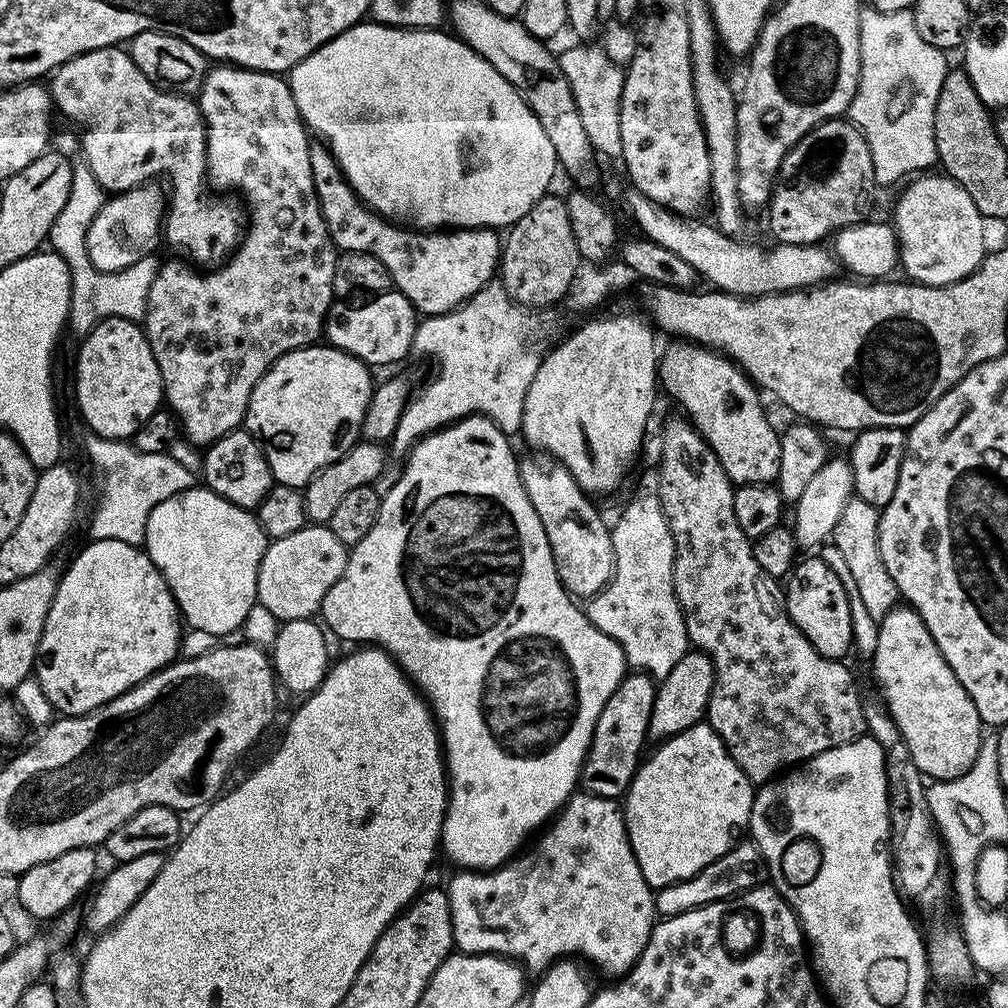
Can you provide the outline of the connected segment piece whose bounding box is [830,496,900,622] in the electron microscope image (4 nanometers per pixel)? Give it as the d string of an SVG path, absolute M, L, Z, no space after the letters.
M853 496L848 500L841 518L838 520L835 530L831 534L831 541L845 557L857 589L861 593L861 599L868 609L870 616L877 622L884 620L886 614L891 612L900 600L900 595L894 580L886 572L886 566L882 563L881 552L878 550L877 526L880 521L879 509L864 499Z

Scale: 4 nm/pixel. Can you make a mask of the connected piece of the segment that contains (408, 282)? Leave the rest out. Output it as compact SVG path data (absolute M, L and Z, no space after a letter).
M327 147L312 148L310 166L314 186L326 222L326 230L340 252L374 254L390 274L395 291L400 292L425 317L441 316L460 308L474 294L493 283L500 266L502 236L494 228L455 230L413 230L385 220L367 204L361 204L356 191L340 173Z

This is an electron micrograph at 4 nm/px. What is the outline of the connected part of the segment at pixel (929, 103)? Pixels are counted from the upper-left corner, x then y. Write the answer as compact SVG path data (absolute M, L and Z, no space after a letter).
M865 7L860 13L860 81L858 90L848 107L846 116L859 128L870 146L870 158L874 158L874 174L877 185L896 184L903 176L923 173L937 163L934 142L934 110L938 106L938 94L942 82L950 70L945 49L930 46L918 32L911 11L879 12Z

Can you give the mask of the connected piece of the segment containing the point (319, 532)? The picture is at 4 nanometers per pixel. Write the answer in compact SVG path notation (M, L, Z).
M306 526L298 530L298 534L290 534L290 538L273 540L267 550L258 570L258 582L256 583L257 601L270 610L270 614L276 616L280 622L294 619L309 619L315 617L322 606L322 598L326 598L326 590L342 578L346 570L349 549L326 526Z

